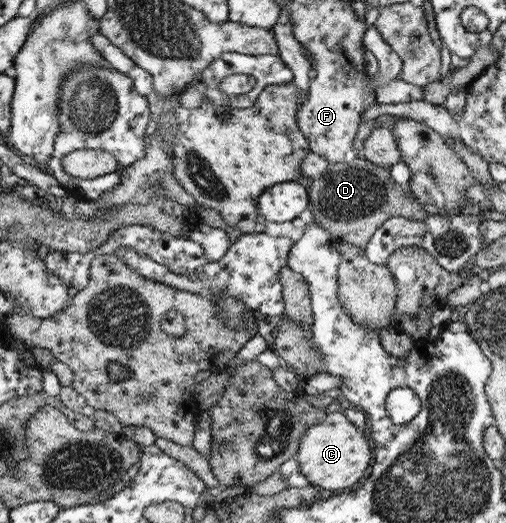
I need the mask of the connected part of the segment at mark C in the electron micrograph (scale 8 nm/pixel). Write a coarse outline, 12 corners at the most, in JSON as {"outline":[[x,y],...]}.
{"outline":[[328,408],[297,457],[311,485],[351,487],[371,463],[363,430]]}

